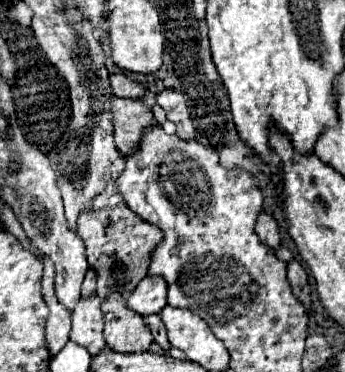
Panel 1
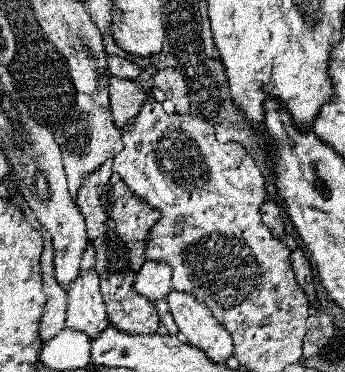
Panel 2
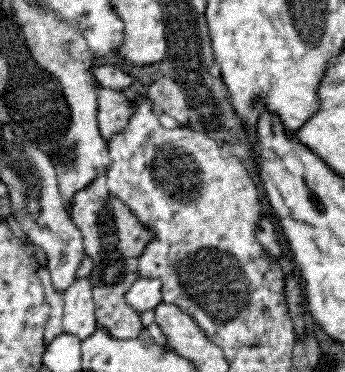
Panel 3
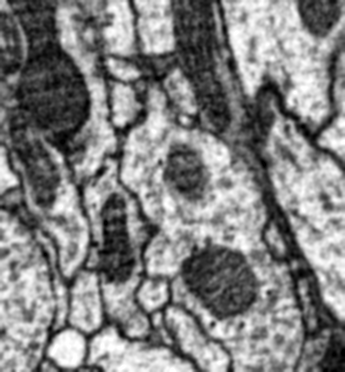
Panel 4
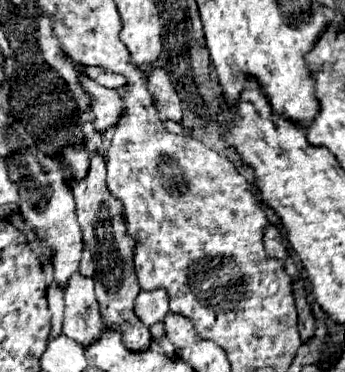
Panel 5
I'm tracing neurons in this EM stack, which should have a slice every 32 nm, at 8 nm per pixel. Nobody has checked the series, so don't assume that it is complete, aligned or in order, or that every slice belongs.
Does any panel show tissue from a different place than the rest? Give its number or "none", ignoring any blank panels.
none

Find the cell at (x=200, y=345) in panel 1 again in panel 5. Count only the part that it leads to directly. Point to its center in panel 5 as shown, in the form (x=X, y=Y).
(x=206, y=357)

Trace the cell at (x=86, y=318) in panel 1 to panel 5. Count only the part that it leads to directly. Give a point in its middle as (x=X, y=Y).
(x=83, y=322)

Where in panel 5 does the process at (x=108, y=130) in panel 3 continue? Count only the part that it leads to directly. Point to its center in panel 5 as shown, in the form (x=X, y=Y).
(x=108, y=107)

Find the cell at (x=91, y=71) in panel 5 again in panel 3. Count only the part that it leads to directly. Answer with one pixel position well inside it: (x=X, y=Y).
(x=111, y=77)

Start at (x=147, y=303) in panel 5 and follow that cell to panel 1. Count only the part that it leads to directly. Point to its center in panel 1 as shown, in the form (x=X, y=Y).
(x=148, y=299)

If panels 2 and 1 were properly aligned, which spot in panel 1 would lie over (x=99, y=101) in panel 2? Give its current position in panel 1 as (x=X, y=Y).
(x=97, y=120)

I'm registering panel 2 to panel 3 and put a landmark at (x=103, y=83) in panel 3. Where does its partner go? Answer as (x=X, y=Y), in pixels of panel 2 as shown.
(x=108, y=69)

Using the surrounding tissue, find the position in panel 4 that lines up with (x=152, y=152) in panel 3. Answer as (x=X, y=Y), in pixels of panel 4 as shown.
(x=167, y=151)

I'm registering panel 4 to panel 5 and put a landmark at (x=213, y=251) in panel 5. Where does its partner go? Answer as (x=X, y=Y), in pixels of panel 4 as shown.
(x=216, y=247)

